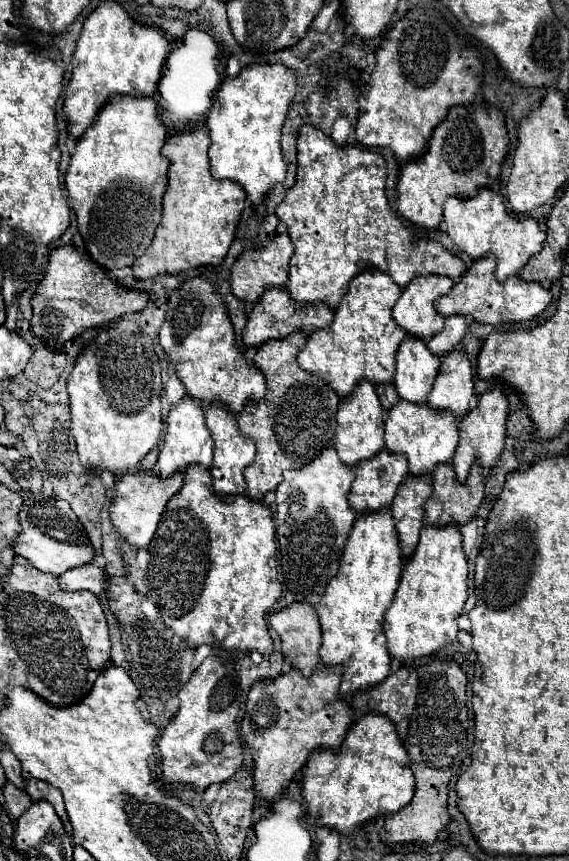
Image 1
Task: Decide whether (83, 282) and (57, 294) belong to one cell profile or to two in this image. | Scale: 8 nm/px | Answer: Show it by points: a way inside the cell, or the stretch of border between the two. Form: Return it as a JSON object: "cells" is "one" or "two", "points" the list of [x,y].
{"cells":"one","points":[[58,289]]}

